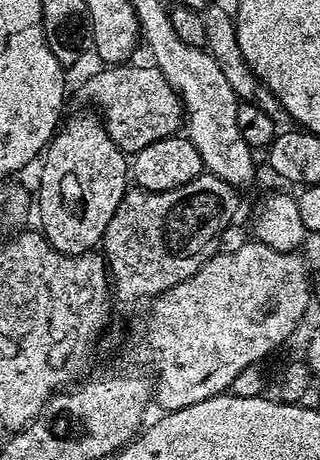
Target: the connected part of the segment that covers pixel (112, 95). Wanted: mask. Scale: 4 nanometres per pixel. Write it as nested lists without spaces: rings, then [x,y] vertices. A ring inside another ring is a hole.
[[[152,63],[132,64],[100,67],[104,69],[86,78],[80,89],[82,100],[97,105],[95,108],[108,129],[110,139],[114,139],[117,147],[128,155],[142,151],[142,147],[150,147],[150,143],[158,143],[158,139],[177,136],[186,121],[184,105],[166,75]]]

